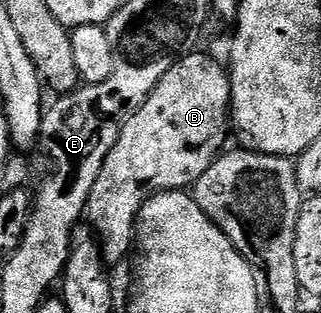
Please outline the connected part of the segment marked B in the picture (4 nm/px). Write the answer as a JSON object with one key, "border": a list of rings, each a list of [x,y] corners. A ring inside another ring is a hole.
{"border":[[[200,52],[188,53],[158,79],[146,103],[128,117],[118,143],[110,147],[110,155],[98,171],[86,221],[98,234],[105,266],[113,267],[133,252],[136,218],[144,202],[156,193],[191,190],[215,163],[225,148],[224,140],[230,137],[232,82],[225,66],[223,69],[214,58]]]}

